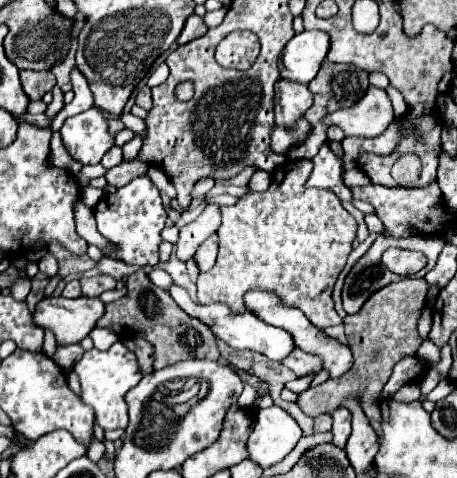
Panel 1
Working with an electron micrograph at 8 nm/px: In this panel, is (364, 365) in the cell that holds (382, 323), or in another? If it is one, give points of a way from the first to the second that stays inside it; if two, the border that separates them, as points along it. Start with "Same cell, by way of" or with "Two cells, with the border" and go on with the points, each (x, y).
Same cell, by way of (371, 346)

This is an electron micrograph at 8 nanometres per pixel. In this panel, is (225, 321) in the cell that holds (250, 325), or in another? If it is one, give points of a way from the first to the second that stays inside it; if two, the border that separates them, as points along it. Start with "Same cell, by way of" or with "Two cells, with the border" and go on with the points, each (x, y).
Same cell, by way of (238, 327)

